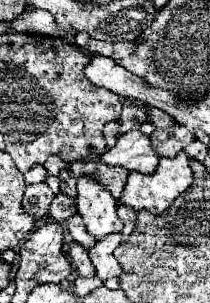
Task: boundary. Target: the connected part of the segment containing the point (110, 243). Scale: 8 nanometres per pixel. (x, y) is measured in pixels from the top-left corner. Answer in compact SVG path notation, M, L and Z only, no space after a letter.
M111 234L103 240L97 240L95 246L89 250L89 258L95 266L95 274L101 280L107 280L107 278L113 278L113 276L121 274L121 266L113 256L113 250L119 244L121 244L121 234Z

